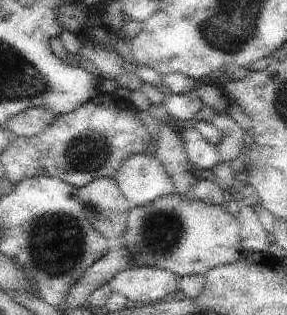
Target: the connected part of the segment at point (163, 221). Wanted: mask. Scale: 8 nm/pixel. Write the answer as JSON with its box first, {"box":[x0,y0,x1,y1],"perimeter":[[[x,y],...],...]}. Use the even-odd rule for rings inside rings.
{"box":[119,192,243,278],"perimeter":[[[177,192],[169,197],[158,199],[151,205],[133,209],[128,217],[128,230],[119,239],[132,254],[133,265],[160,267],[181,278],[188,275],[207,275],[209,270],[219,266],[227,266],[243,256],[243,240],[241,240],[241,225],[237,216],[232,216],[226,205],[213,205],[204,201],[185,201]]]}

